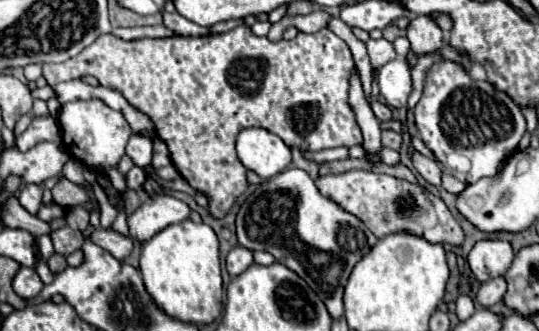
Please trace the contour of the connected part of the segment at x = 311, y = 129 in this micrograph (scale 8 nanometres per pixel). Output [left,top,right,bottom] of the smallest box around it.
[42,25,362,219]

